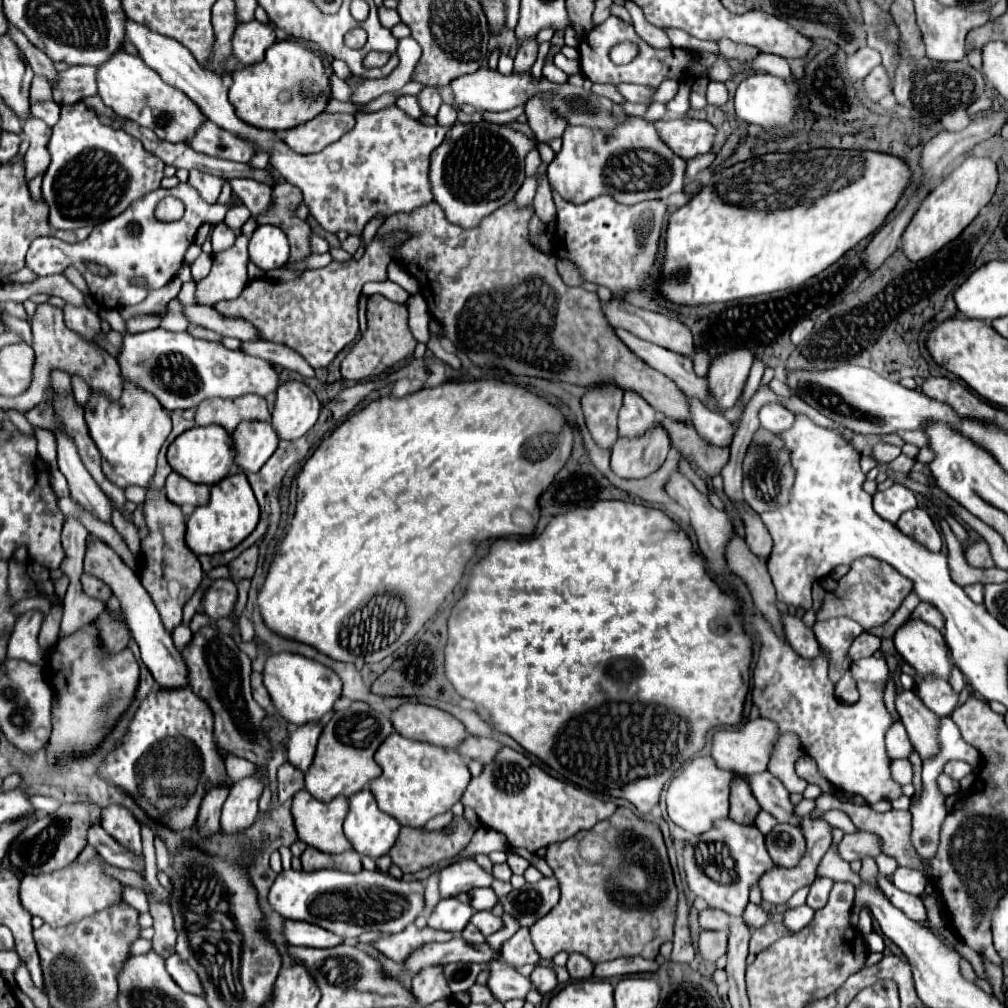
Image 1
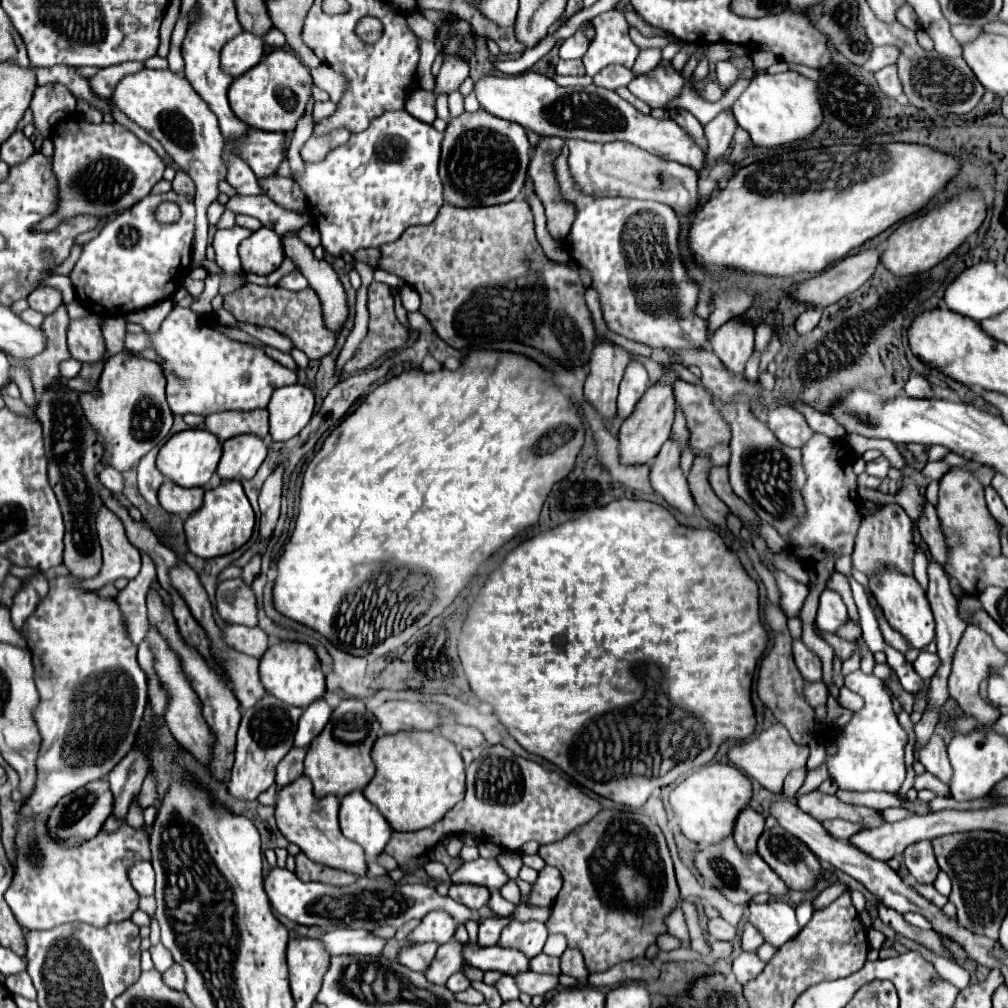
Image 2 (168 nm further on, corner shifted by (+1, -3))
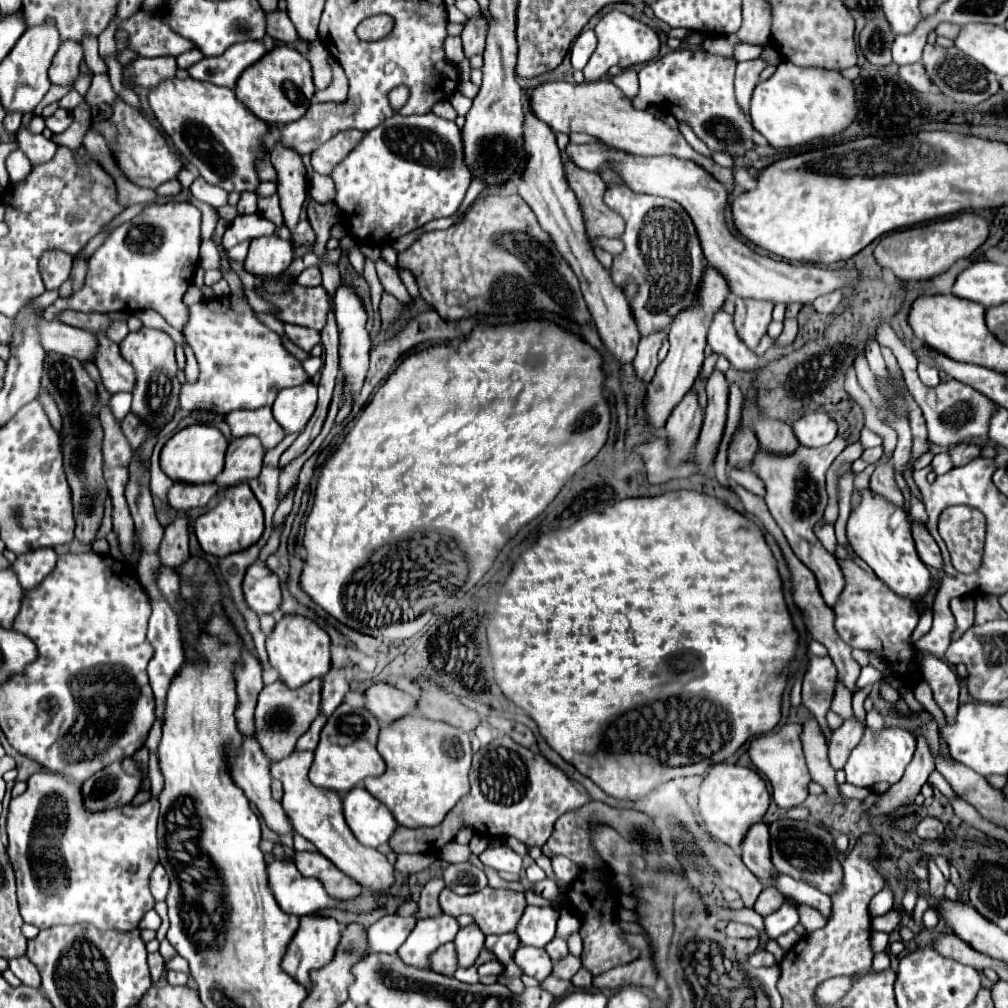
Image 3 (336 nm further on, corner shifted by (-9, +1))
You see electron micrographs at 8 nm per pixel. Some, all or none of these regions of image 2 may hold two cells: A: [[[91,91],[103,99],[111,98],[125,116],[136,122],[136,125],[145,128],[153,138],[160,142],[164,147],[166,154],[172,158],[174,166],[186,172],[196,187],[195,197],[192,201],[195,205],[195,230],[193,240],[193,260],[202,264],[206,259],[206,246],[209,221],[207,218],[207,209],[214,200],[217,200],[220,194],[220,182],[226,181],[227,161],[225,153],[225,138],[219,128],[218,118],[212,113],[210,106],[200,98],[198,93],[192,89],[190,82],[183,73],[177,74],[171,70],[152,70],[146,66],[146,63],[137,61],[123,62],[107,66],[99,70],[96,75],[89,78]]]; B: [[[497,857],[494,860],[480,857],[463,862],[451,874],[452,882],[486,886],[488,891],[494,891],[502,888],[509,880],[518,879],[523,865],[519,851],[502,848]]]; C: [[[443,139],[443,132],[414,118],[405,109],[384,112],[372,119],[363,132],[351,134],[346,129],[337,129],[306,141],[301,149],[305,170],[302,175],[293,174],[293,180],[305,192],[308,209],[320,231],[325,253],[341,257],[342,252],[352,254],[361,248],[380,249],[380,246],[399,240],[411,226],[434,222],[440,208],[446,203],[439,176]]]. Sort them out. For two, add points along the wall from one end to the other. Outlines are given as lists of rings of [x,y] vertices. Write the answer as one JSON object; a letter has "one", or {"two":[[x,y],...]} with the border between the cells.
{"A":{"two":[[146,66],[134,73],[126,74],[113,88],[111,97]]},"B":{"two":[[494,859],[503,869],[511,879]]},"C":{"two":[[351,134],[346,141],[332,149],[319,161],[305,163]]}}

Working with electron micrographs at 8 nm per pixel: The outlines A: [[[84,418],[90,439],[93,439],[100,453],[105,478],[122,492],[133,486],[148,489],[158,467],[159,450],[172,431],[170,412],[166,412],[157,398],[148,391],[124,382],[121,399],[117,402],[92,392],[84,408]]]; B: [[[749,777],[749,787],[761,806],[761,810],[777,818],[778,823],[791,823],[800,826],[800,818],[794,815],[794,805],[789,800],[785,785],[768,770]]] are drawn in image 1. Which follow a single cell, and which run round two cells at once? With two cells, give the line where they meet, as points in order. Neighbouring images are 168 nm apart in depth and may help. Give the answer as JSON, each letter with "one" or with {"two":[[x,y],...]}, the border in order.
{"A":"one","B":"one"}

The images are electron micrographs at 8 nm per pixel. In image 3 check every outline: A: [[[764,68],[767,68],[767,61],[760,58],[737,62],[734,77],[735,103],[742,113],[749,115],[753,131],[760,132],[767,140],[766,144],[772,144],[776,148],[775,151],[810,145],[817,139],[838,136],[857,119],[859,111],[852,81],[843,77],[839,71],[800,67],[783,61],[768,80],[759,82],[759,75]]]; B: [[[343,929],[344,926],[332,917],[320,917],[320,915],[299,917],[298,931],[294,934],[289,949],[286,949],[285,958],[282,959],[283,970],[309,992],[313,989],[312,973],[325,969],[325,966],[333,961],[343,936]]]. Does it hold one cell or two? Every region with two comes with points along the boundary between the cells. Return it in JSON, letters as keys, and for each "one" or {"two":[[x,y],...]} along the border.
{"A":{"two":[[759,82],[752,90],[748,106],[749,114]]},"B":"one"}

